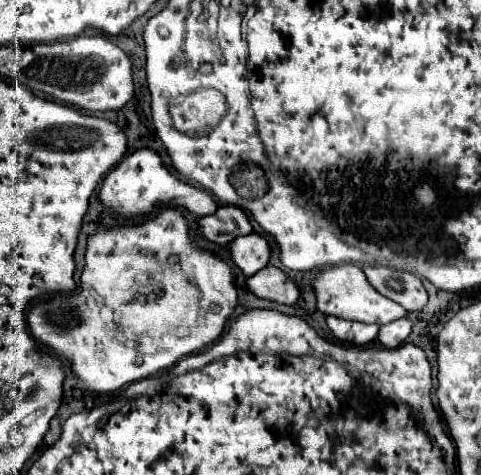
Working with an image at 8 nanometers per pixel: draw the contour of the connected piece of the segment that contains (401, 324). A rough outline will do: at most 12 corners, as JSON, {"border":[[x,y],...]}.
{"border":[[397,319],[379,329],[379,341],[395,349],[413,331],[413,321]]}

